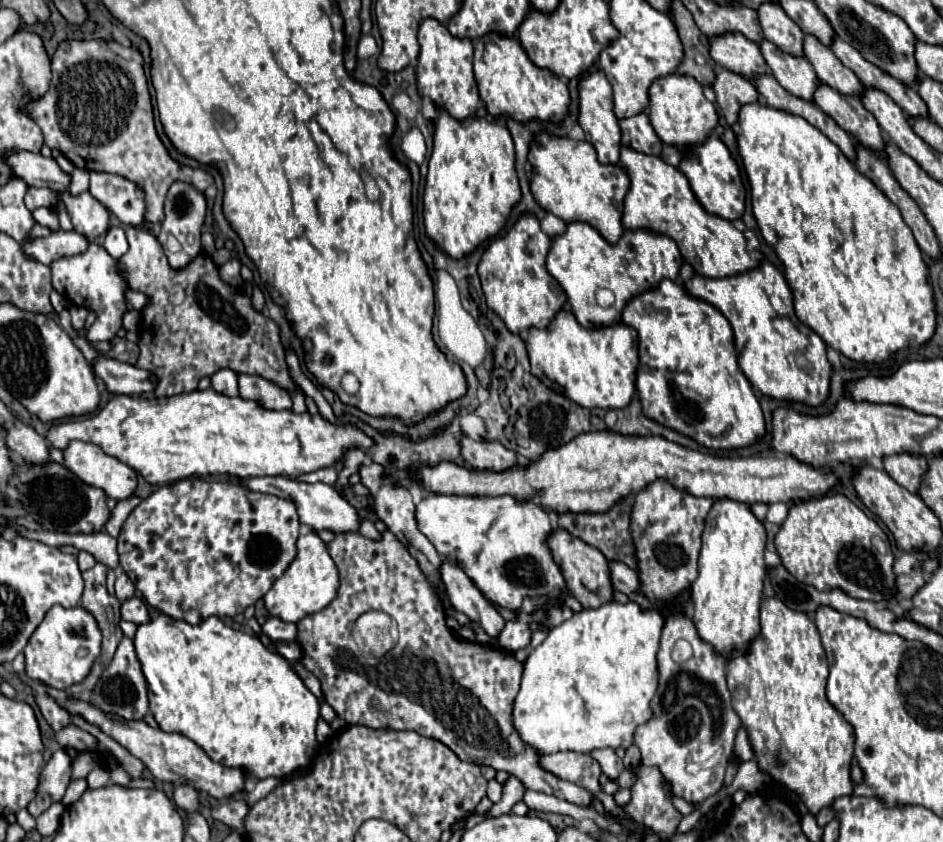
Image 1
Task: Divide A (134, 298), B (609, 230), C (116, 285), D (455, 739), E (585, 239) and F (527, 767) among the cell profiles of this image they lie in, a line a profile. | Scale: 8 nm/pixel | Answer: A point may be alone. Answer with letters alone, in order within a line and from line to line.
A
B
C
D F
E

